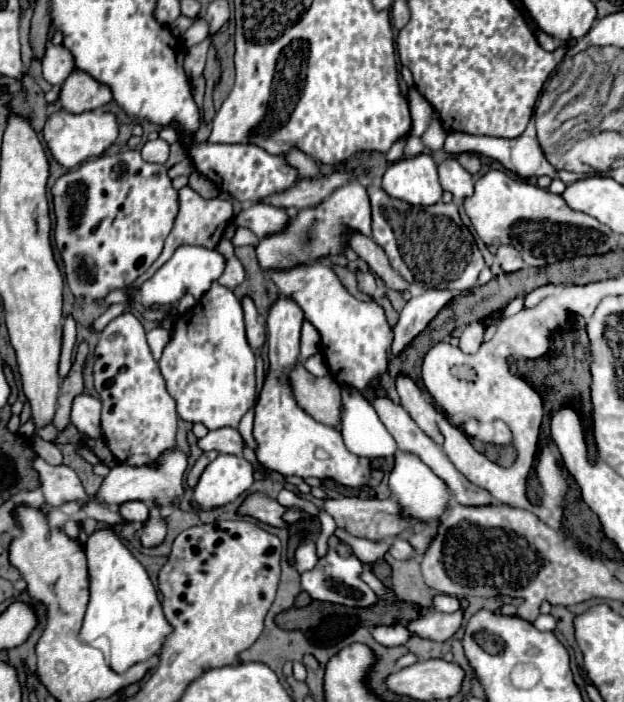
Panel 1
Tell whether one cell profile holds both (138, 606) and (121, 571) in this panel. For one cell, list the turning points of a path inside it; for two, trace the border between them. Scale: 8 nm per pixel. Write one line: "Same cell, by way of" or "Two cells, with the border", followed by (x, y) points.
Same cell, by way of (135, 588)

